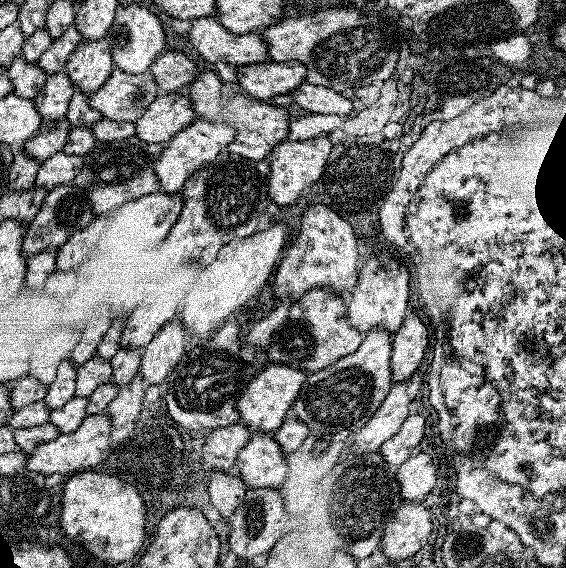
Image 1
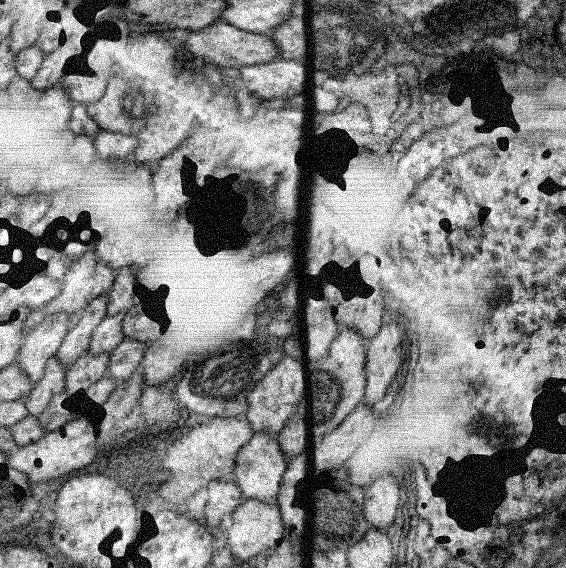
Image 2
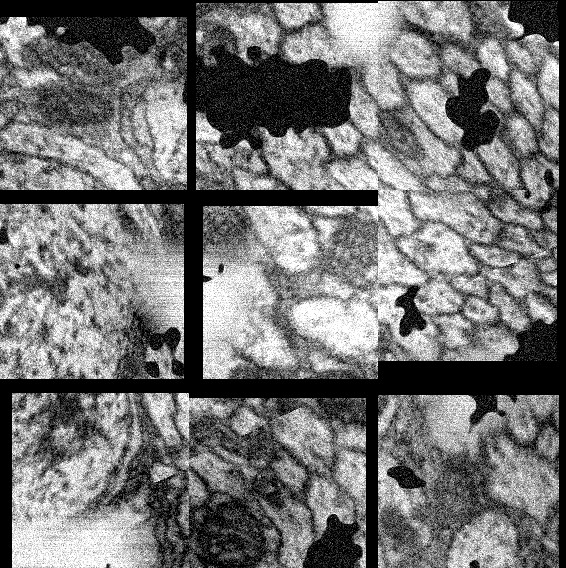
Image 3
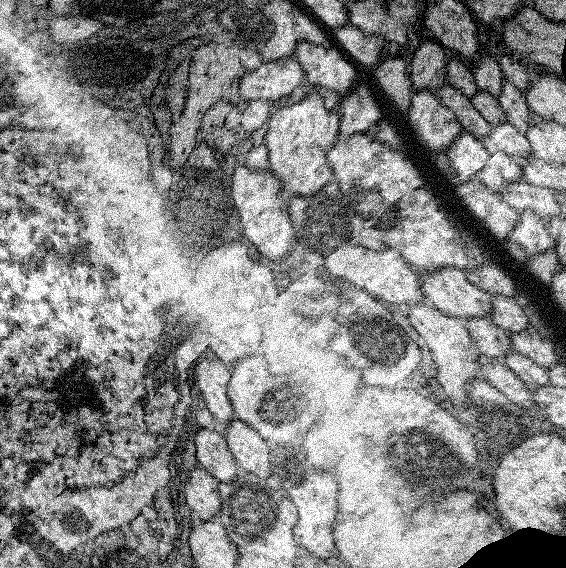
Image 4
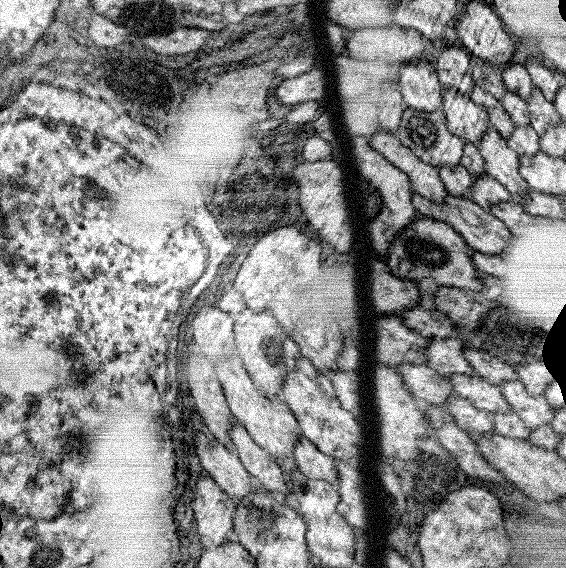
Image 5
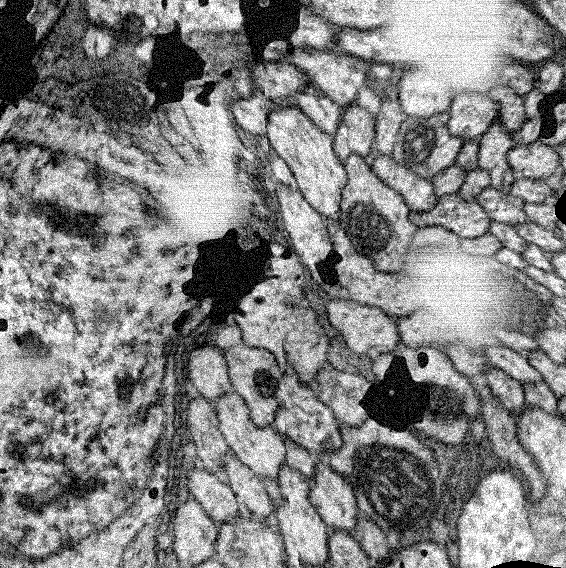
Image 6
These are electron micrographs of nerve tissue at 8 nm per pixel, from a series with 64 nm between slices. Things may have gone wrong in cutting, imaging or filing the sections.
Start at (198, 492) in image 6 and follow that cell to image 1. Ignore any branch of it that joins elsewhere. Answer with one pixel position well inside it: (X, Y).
(405, 440)

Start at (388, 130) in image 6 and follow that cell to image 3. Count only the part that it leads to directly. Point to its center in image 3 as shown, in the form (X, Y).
(360, 108)

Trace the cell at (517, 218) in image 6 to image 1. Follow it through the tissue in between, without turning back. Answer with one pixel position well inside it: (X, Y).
(60, 169)

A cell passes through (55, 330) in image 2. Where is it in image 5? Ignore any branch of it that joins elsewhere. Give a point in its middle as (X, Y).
(536, 375)

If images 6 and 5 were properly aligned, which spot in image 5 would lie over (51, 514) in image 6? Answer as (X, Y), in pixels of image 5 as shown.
(55, 475)

